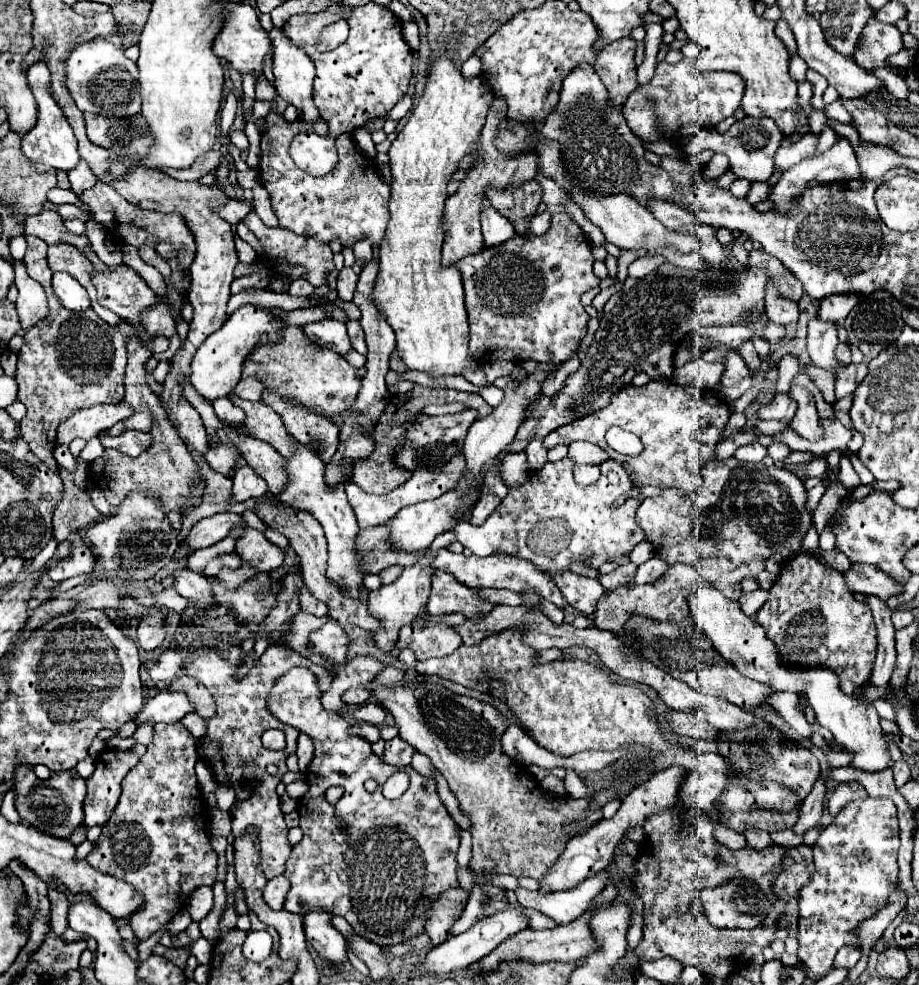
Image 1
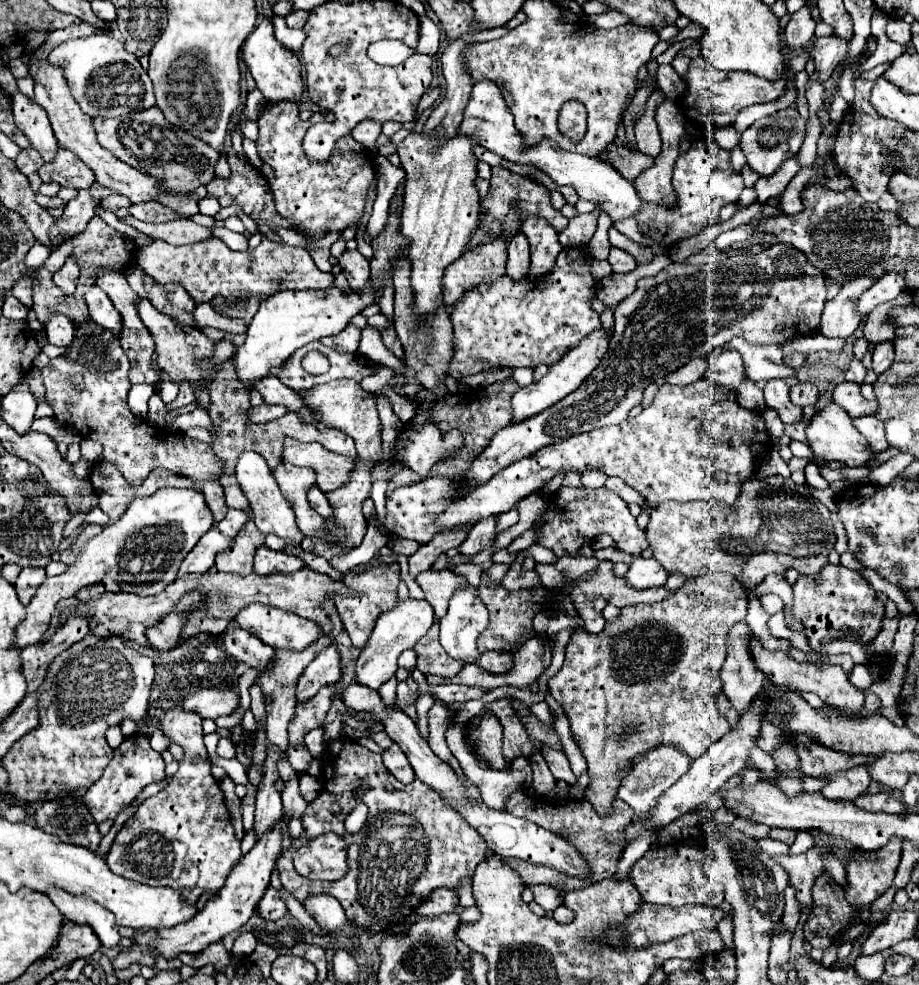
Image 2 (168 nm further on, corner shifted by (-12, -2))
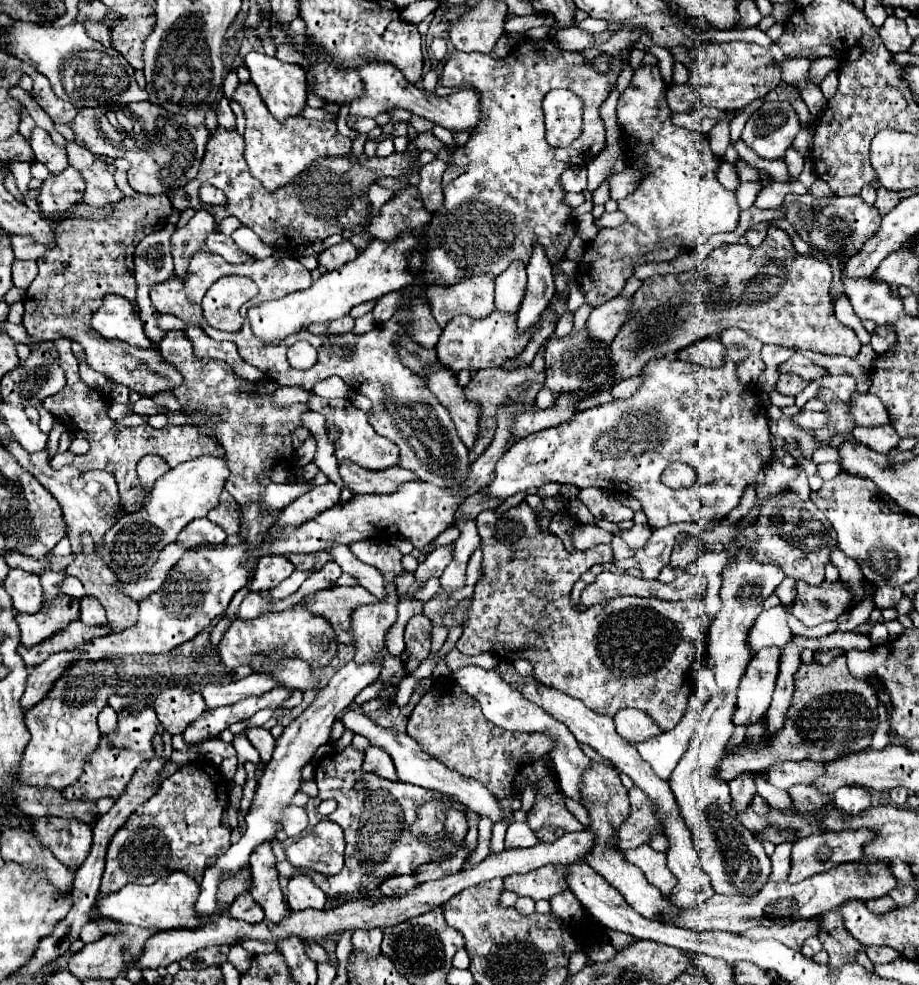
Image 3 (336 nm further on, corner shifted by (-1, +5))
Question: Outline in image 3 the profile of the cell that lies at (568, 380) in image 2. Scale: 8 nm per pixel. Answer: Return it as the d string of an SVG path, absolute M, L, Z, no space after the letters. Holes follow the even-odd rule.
M614 297L612 301L596 307L588 317L588 333L604 343L612 343L620 327L632 313L632 301L628 297Z

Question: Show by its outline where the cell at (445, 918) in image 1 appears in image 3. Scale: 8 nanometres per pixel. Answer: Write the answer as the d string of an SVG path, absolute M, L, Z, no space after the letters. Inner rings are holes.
M398 875L380 885L380 891L384 895L396 895L396 893L408 893L412 887L416 887L416 881L412 875Z

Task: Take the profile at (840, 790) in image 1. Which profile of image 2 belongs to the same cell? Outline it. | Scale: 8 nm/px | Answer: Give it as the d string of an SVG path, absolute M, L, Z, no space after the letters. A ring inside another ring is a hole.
M857 766L851 770L843 770L837 772L833 776L823 776L827 778L827 786L821 790L821 794L827 800L839 800L839 802L851 802L857 796L865 794L869 784L871 784L871 776L867 774L867 768Z

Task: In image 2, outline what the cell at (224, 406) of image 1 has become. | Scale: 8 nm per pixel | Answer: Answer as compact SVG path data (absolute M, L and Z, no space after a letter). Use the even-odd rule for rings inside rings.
M261 404L261 406L249 408L249 410L247 410L247 418L249 418L249 422L263 424L263 422L271 422L271 420L275 420L275 418L281 418L285 412L287 412L287 408L283 408L283 406Z

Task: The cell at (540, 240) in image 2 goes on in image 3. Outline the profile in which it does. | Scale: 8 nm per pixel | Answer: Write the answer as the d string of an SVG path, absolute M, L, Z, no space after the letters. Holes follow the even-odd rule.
M534 245L534 255L526 271L528 271L528 287L522 307L518 311L518 333L524 333L526 329L538 323L538 319L542 317L544 309L550 305L556 291L552 265L548 263L544 249L540 245Z

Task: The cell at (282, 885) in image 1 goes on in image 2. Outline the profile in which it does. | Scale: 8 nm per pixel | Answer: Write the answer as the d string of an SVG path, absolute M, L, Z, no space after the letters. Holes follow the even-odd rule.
M269 886L263 894L263 898L259 900L259 906L257 906L257 914L265 920L279 920L283 916L287 916L287 904L285 900L281 898L279 890L275 890L273 886Z

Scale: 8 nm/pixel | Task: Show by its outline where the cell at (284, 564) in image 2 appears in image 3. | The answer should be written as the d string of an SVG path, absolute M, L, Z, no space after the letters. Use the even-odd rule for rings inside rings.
M262 557L258 561L254 579L248 589L260 591L260 589L272 589L278 583L282 583L286 577L290 577L294 571L294 565L286 557Z

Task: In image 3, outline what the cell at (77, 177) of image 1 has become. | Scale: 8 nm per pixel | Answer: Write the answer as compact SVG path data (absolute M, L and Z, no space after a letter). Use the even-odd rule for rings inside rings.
M12 237L12 249L14 249L14 257L22 261L38 259L48 251L42 245L36 245L30 237Z

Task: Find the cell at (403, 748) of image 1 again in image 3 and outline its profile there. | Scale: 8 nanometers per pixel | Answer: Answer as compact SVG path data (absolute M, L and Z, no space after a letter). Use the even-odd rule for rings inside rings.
M368 747L362 769L368 771L368 773L376 773L376 775L388 779L388 781L398 781L396 769L394 769L394 765L392 765L392 757L388 757L388 753L384 753L382 749Z

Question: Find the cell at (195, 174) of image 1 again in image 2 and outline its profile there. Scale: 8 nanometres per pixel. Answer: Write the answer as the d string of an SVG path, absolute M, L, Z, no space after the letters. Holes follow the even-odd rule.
M157 106L117 118L99 116L93 120L93 126L103 148L113 152L125 164L151 176L159 176L159 180L163 180L163 184L167 184L167 188L171 188L175 194L193 192L197 186L203 186L215 178L213 166L219 160L219 152L207 148L207 144L201 140L187 136L187 132L181 128L171 128Z

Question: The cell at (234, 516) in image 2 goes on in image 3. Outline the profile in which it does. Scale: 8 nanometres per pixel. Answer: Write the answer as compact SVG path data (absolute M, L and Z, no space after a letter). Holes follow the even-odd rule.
M206 517L190 521L190 525L186 525L176 539L176 543L184 545L186 549L194 549L196 545L202 545L202 543L218 545L224 541L226 541L226 533L218 525L212 525L212 521L208 521Z

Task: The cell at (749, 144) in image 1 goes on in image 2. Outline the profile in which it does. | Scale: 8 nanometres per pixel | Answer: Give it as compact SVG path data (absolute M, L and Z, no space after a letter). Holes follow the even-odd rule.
M785 108L785 110L779 110L771 116L757 120L755 124L751 124L741 134L739 146L747 158L747 164L759 176L767 178L767 176L773 176L789 156L799 152L799 148L803 144L803 136L805 136L805 118L795 108Z

